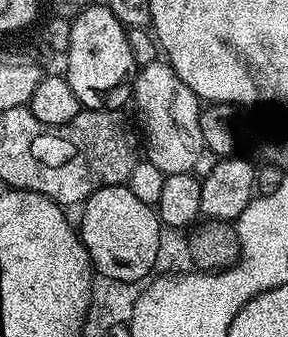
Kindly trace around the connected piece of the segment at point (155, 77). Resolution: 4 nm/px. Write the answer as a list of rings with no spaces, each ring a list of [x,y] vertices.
[[[164,60],[141,67],[135,73],[132,104],[140,120],[140,134],[145,159],[163,174],[187,174],[194,169],[204,148],[200,134],[200,100]]]

